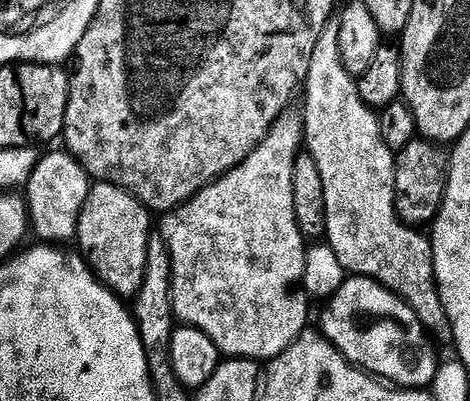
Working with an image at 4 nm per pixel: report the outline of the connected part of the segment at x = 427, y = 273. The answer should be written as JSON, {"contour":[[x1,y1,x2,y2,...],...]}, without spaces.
{"contour":[[337,19,326,23,312,50,305,92,302,135,305,151,316,162,320,182,324,184,325,243,346,274,374,280,394,293,414,311,418,323,433,339,435,336,440,343,449,345,450,320,442,309,438,283,434,281,434,255,429,239,398,219,394,206,396,156,382,141,378,116,358,97,357,83,342,64]]}

